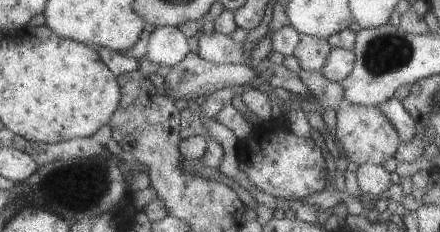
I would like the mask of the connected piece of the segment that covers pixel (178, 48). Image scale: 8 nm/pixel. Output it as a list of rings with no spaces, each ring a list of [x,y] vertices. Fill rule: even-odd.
[[[171,25],[155,27],[148,35],[145,57],[155,64],[171,68],[188,52],[187,39],[177,27]]]

